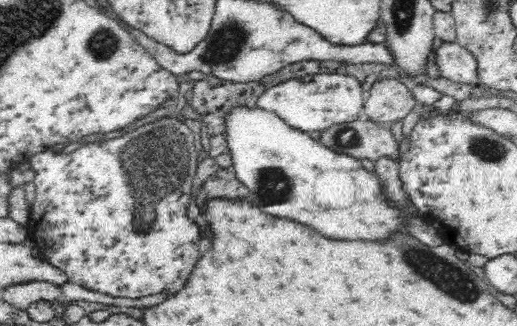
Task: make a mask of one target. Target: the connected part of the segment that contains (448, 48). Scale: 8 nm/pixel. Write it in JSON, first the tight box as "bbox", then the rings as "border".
{"bbox":[435,42,480,86],"border":[[[457,42],[439,43],[435,64],[440,69],[442,76],[456,82],[456,84],[475,86],[480,82],[476,57]]]}

